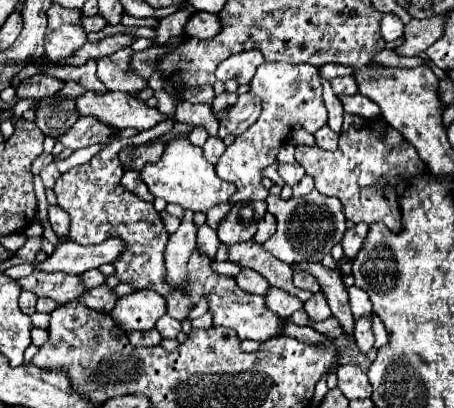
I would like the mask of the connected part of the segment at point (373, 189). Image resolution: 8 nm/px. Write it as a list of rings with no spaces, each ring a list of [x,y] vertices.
[[[386,121],[368,123],[366,127],[350,127],[340,133],[336,151],[300,145],[296,161],[314,177],[316,189],[324,195],[338,197],[344,205],[344,215],[352,223],[384,223],[392,233],[402,231],[400,197],[412,187],[414,177],[424,175],[426,165],[416,149]]]

